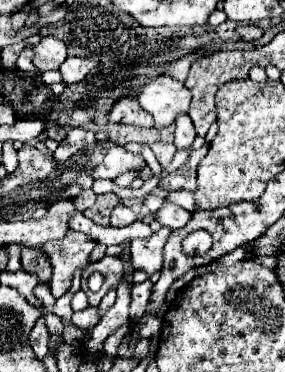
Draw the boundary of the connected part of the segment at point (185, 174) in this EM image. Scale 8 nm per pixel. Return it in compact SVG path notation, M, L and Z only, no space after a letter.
M206 144L198 150L192 150L188 162L182 168L178 168L172 174L166 174L162 178L160 188L168 190L168 192L172 192L172 190L190 190L190 192L194 192L196 190L196 168L198 168L198 164L200 164L200 160L206 152L208 152Z

